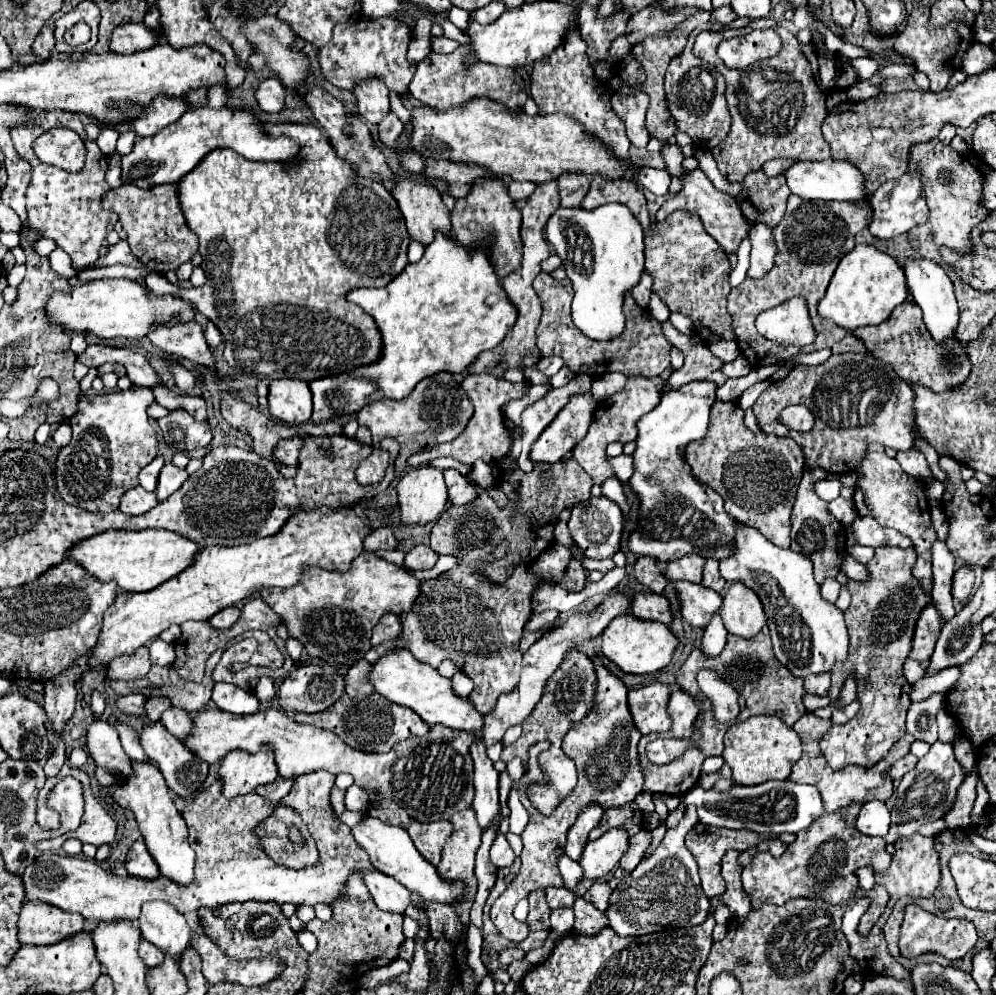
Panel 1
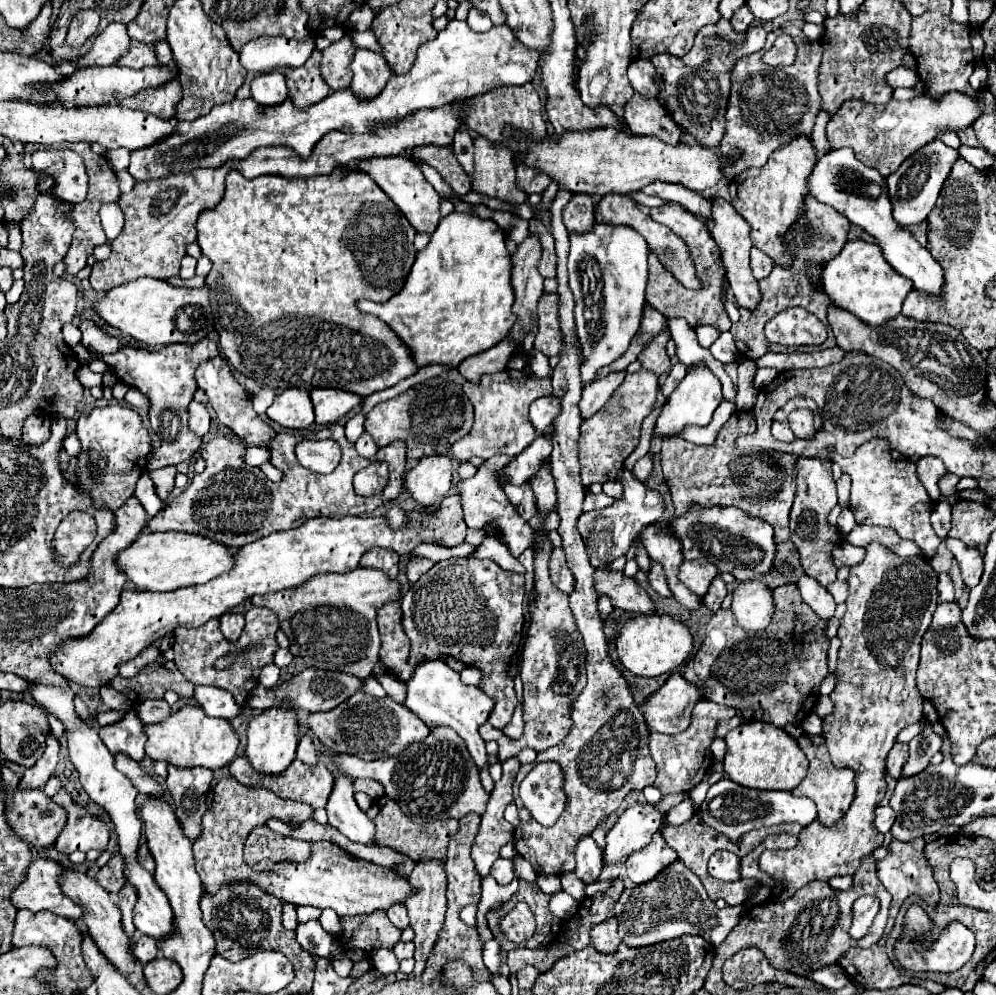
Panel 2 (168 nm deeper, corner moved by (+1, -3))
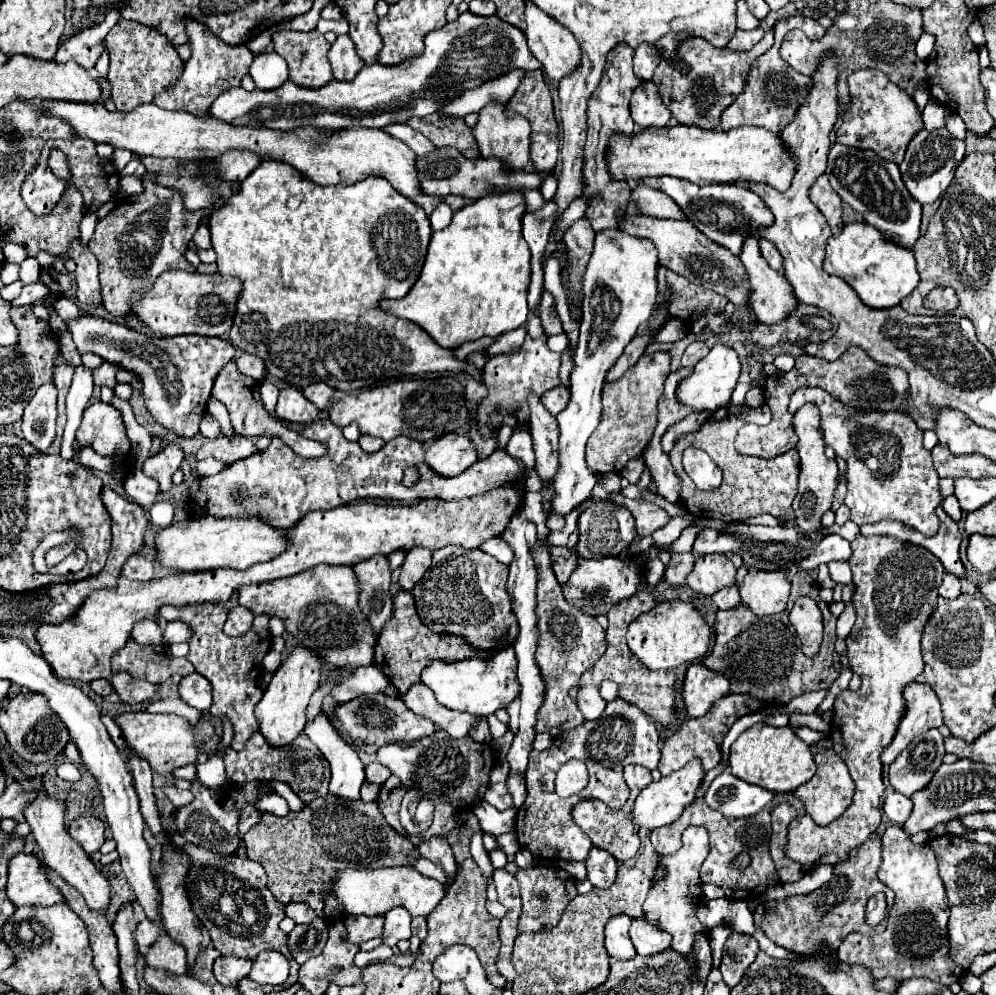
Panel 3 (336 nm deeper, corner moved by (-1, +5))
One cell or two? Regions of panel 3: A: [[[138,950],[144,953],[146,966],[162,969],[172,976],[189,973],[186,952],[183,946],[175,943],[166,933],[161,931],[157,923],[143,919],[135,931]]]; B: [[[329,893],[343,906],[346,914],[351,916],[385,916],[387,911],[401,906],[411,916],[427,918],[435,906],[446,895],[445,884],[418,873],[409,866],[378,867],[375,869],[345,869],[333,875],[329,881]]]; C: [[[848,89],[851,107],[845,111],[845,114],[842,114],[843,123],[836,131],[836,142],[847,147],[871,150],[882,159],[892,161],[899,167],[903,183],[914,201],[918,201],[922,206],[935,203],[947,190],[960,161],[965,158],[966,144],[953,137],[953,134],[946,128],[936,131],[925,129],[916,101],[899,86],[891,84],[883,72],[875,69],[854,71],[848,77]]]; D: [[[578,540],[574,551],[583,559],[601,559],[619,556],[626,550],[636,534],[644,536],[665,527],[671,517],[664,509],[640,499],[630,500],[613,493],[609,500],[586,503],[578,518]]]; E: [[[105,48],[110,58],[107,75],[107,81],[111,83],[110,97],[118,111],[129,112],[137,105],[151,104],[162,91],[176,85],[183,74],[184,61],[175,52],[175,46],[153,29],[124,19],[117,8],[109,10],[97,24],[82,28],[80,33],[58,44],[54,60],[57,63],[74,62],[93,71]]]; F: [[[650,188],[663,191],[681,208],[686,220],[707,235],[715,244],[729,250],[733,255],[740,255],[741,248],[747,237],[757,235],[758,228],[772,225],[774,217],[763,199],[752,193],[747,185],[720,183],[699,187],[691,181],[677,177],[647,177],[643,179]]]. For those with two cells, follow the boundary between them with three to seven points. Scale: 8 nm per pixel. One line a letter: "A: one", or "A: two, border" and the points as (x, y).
A: two, border (161, 931), (154, 942), (145, 953)
B: one
C: two, border (924, 128), (908, 143), (903, 158), (898, 165)
D: two, border (609, 500), (625, 506), (630, 511), (634, 519), (636, 533)
E: two, border (121, 15), (104, 37), (103, 44), (106, 47)
F: one

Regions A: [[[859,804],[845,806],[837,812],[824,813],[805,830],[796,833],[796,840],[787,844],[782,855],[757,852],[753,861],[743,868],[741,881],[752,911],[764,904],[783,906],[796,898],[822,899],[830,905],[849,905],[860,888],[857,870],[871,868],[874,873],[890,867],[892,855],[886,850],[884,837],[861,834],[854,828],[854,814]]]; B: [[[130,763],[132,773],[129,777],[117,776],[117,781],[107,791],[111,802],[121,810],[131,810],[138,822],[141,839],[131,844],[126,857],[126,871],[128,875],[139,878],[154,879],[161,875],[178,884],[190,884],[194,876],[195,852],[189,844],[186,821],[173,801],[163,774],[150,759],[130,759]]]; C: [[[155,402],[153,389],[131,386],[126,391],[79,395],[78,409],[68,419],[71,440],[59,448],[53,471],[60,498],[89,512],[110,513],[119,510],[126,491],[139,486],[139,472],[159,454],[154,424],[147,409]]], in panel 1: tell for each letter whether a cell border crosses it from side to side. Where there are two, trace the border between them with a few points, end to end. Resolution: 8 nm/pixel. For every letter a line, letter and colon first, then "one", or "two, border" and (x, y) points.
A: one
B: two, border (141, 839), (147, 847), (149, 854), (157, 863), (160, 874)
C: one

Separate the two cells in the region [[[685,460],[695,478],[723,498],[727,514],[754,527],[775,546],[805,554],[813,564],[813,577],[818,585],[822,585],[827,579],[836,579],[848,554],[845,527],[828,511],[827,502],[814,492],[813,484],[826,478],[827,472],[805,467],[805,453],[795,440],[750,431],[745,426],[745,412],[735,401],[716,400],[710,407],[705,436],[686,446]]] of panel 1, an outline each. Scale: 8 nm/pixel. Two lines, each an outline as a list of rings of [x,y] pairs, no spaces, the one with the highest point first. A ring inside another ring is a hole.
[[[716,400],[710,407],[707,432],[700,440],[686,446],[685,460],[698,481],[710,486],[723,498],[725,512],[743,524],[749,524],[775,546],[789,549],[791,543],[791,512],[800,480],[804,475],[805,453],[788,437],[754,433],[745,426],[745,412],[735,401]]]
[[[805,467],[791,512],[791,543],[789,549],[793,552],[805,554],[813,564],[813,577],[818,585],[827,579],[836,579],[842,562],[848,554],[846,547],[846,533],[843,524],[828,511],[827,502],[814,492],[813,484],[824,479],[827,472],[818,468]]]

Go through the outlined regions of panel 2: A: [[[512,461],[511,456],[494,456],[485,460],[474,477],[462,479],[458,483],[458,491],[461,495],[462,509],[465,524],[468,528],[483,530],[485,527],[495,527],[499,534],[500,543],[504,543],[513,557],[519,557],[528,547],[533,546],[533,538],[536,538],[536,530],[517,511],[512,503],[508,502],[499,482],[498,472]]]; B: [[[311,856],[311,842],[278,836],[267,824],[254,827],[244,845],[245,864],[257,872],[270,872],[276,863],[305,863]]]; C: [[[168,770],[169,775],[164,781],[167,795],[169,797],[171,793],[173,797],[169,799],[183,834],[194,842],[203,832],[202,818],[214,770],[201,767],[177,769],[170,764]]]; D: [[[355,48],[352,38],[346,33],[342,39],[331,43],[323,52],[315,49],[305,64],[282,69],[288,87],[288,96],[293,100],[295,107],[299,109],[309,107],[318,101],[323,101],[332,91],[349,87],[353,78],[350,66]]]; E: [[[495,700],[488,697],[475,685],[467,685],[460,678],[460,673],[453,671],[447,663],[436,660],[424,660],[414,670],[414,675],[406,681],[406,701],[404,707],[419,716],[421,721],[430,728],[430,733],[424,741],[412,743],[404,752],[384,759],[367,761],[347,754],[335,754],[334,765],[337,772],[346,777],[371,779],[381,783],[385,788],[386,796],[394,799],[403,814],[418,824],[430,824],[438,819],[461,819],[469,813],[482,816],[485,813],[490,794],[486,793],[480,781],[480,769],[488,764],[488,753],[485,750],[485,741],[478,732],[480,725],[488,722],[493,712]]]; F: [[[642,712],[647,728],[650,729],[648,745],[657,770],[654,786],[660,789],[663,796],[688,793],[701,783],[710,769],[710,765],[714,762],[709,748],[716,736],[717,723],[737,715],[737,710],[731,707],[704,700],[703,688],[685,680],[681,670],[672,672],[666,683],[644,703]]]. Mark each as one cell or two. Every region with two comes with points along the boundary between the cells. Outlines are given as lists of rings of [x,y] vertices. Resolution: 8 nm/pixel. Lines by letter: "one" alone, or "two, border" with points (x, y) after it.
A: one
B: one
C: one
D: two, border (322, 52), (319, 63), (320, 74), (332, 90)
E: two, border (430, 728), (434, 725), (452, 728), (464, 742), (469, 756), (479, 769)
F: two, border (703, 700), (700, 700), (693, 707), (689, 724), (685, 730), (674, 734), (650, 732)

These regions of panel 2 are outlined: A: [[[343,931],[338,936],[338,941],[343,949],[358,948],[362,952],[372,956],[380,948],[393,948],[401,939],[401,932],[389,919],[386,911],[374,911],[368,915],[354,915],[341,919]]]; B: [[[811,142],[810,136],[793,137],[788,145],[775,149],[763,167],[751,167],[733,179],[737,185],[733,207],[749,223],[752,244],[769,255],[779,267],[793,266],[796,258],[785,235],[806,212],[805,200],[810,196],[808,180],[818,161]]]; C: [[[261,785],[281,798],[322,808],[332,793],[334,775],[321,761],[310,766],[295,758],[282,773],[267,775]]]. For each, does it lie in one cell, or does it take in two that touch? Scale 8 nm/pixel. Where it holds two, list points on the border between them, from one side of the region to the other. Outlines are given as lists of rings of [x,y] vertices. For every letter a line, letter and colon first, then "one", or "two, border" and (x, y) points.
A: one
B: one
C: one

